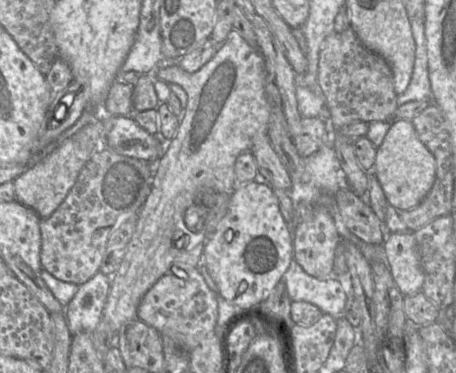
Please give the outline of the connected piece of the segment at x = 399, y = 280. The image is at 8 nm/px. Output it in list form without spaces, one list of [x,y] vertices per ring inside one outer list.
[[[389,232],[383,243],[392,277],[404,296],[421,292],[424,273],[413,232]]]

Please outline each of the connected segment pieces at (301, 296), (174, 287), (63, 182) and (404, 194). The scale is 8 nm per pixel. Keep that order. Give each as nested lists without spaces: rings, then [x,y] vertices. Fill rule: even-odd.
[[[293,258],[283,280],[292,301],[314,304],[334,318],[344,316],[348,291],[352,292],[349,272],[321,280],[307,274]]]
[[[176,263],[146,292],[139,304],[137,315],[140,320],[155,328],[162,336],[168,336],[172,339],[181,334],[213,333],[218,318],[217,296],[208,287],[197,267],[184,263]]]
[[[111,116],[103,117],[64,139],[51,153],[13,181],[16,199],[32,208],[41,219],[50,217],[64,201],[93,153],[107,148],[106,135],[110,128]]]
[[[411,120],[391,121],[390,129],[376,150],[374,174],[388,203],[399,211],[415,208],[427,196],[436,177],[435,158],[419,139]]]

